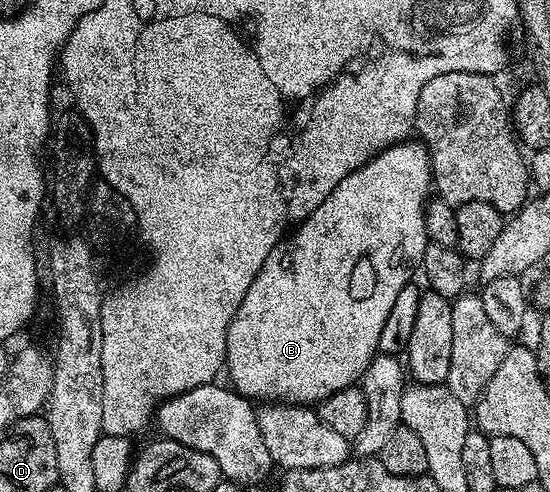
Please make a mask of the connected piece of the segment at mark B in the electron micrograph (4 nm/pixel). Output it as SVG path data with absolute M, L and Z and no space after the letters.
M407 139L399 141L398 144L388 147L382 153L377 153L366 165L362 165L356 171L352 171L352 175L348 175L344 179L340 179L336 191L332 191L332 195L328 195L328 199L324 203L320 203L320 207L316 207L316 211L312 211L312 215L308 215L308 219L304 219L301 225L297 226L289 235L282 238L282 241L272 251L272 255L268 255L268 259L264 259L264 267L256 275L256 279L252 279L252 287L248 287L248 295L244 295L244 303L240 303L240 307L236 311L236 315L232 319L232 323L228 327L228 335L226 336L226 364L225 372L230 372L229 384L233 386L237 392L241 393L247 399L253 399L258 403L289 403L291 405L304 405L307 407L317 406L319 401L328 399L330 395L336 391L344 391L351 388L355 383L361 382L362 373L368 367L368 363L378 353L378 344L380 343L380 330L384 328L384 323L388 320L388 311L392 311L393 305L396 303L396 295L400 295L400 291L404 291L404 287L411 284L410 277L421 266L422 256L428 244L426 235L426 203L432 193L432 178L430 165L430 152L418 139Z

